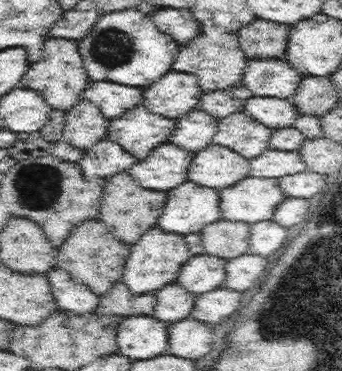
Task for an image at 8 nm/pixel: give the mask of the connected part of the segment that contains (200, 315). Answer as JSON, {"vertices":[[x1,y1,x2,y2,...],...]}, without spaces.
{"vertices":[[224,286,196,295,195,300,195,306,190,316,201,322,207,322,207,324,227,322,241,306,241,294]]}

